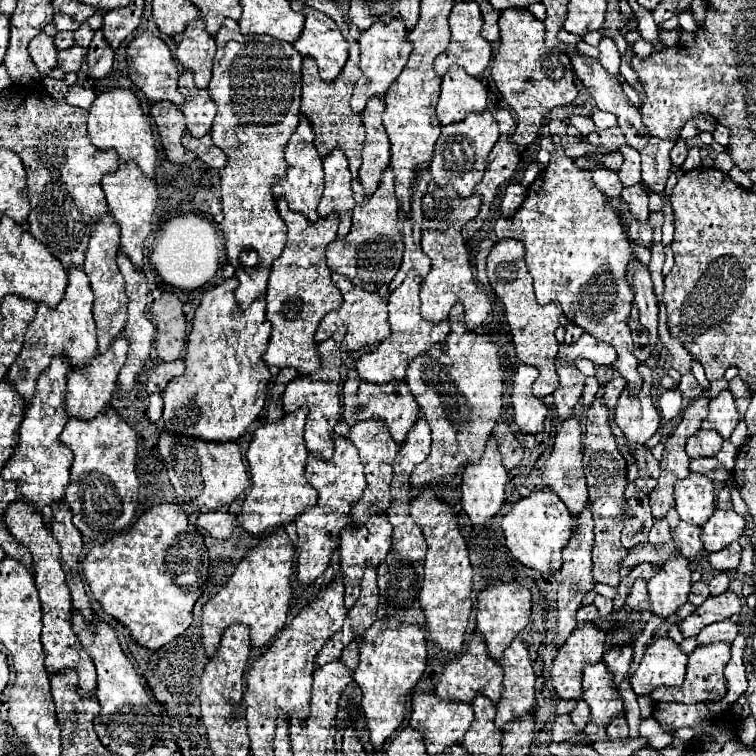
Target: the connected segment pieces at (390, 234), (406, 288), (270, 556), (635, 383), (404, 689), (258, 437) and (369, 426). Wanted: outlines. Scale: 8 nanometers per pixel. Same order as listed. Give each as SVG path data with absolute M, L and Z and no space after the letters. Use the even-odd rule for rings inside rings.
M390 168L384 170L378 190L364 198L360 190L354 190L356 206L352 210L352 228L346 238L334 240L326 248L326 262L334 274L342 274L352 280L352 284L386 296L388 284L396 276L402 260L404 242L398 228L398 200L394 194L394 172Z
M410 272L408 278L390 294L388 298L388 314L390 314L390 330L392 334L374 350L366 352L356 360L358 376L372 384L386 384L390 380L404 380L408 362L412 362L416 356L424 354L428 348L438 344L440 340L446 340L450 332L448 320L442 320L440 324L428 324L420 316L420 282L422 278L416 272Z
M278 528L276 532L262 538L262 542L246 554L228 584L202 608L202 644L208 658L216 656L220 636L232 624L244 624L250 628L254 648L264 648L274 640L274 636L286 626L288 618L288 606L292 598L292 566L294 546L290 544L284 528Z
M552 136L554 152L550 156L550 164L540 172L540 176L528 186L528 196L522 202L522 206L508 218L500 218L496 222L496 236L508 236L514 240L520 240L526 248L526 268L534 278L534 294L538 304L548 302L560 302L566 318L580 328L584 328L588 334L592 334L596 340L610 344L616 348L616 370L626 380L626 388L630 396L636 396L642 388L642 376L638 374L638 360L632 354L632 332L628 326L628 316L632 308L632 288L626 282L626 264L636 258L628 244L628 236L622 230L620 218L612 212L610 206L606 206L606 196L592 184L592 176L588 170L576 168L574 160L564 154L560 138Z
M394 618L386 622L376 620L362 638L360 664L354 672L354 680L362 688L362 708L370 730L370 742L380 750L400 728L406 714L406 700L426 668L426 640L420 626L398 624Z
M298 408L296 412L286 414L278 422L260 426L252 436L250 448L246 452L252 488L244 498L244 510L242 510L242 526L252 536L264 534L276 526L292 522L300 512L316 504L318 492L304 478L308 452L302 434L304 434L306 414L308 408Z
M368 420L368 422L358 422L356 428L350 428L350 440L354 442L354 446L360 452L360 460L364 464L364 472L366 472L366 490L362 498L370 498L370 508L376 514L382 514L388 506L390 506L390 492L388 492L388 484L392 482L392 462L398 454L398 444L392 442L390 432L386 428L384 422L380 420ZM376 494L384 494L382 498Z

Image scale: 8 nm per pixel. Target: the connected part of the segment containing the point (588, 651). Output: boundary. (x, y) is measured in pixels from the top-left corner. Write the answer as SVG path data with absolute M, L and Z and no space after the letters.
M584 622L576 626L576 630L568 636L566 644L558 650L552 666L552 684L560 698L564 700L580 700L582 694L582 668L586 664L594 664L602 660L602 652L606 650L606 632L600 630L594 622Z

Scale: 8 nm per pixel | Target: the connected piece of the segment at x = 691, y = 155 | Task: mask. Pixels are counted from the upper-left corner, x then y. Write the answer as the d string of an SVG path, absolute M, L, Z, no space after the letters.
M692 146L688 150L688 158L686 158L686 164L682 166L684 170L694 170L702 166L702 160L700 157L700 148L698 146Z

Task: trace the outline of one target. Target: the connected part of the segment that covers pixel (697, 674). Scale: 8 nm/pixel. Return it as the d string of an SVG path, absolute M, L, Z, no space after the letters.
M714 642L710 646L698 646L690 656L686 664L686 676L680 686L672 688L656 688L650 698L660 702L680 702L680 704L696 704L696 702L710 702L720 700L728 692L728 682L724 678L724 668L730 660L730 644L728 642Z

